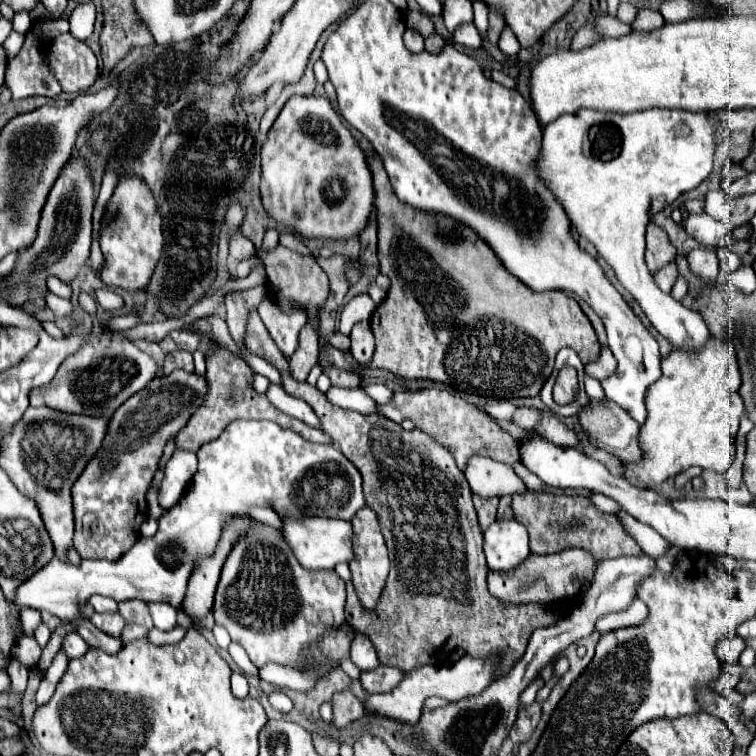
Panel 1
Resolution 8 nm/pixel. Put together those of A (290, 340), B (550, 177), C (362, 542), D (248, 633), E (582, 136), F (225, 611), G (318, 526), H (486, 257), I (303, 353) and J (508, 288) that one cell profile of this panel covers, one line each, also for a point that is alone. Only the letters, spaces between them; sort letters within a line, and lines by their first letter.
A
B E
C
D F
G
H J
I

